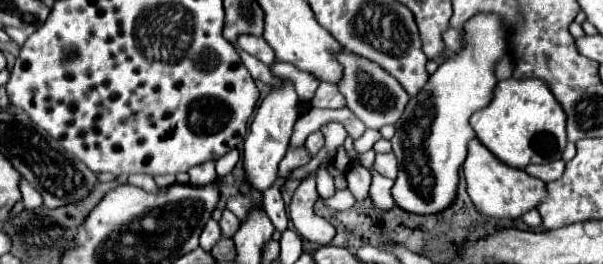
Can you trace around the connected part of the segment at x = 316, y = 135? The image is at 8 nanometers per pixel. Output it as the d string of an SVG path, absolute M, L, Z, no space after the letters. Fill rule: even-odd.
M313 132L313 134L309 134L309 138L307 138L307 142L305 142L305 148L307 148L307 152L309 152L309 156L313 158L321 148L323 148L323 134L321 132Z

